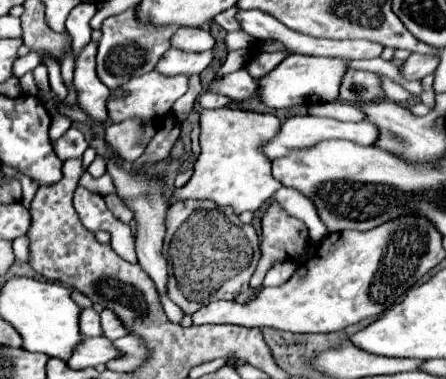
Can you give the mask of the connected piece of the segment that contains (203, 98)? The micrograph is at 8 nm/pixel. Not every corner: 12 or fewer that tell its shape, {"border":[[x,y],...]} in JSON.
{"border":[[202,92],[198,96],[200,108],[222,108],[232,100],[220,94]]}

